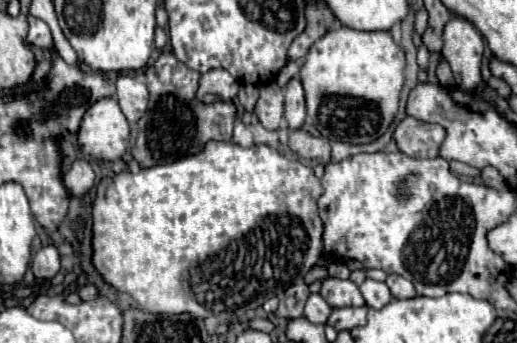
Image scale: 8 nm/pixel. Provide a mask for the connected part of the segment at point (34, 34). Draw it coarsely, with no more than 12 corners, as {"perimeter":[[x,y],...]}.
{"perimeter":[[28,16],[26,42],[40,48],[52,46],[50,28],[44,20]]}

